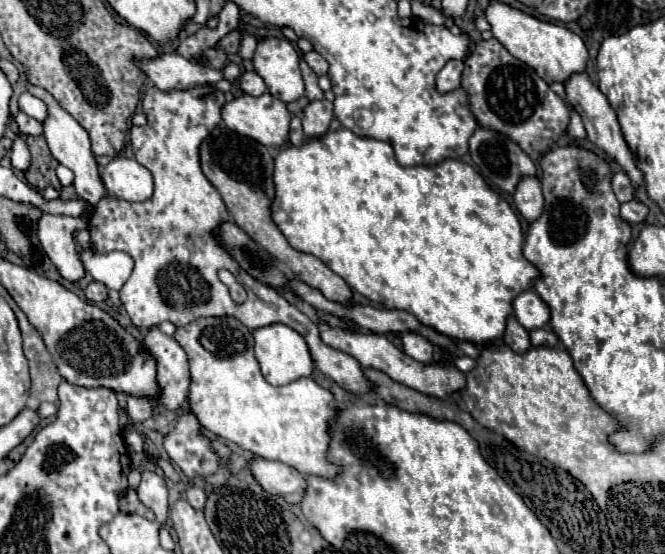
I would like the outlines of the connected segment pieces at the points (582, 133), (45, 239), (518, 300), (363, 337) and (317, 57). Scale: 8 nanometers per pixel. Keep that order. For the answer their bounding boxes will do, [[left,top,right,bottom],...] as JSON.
[[568,110,586,138],[38,212,86,282],[514,290,550,330],[320,322,466,398],[304,50,328,76]]

